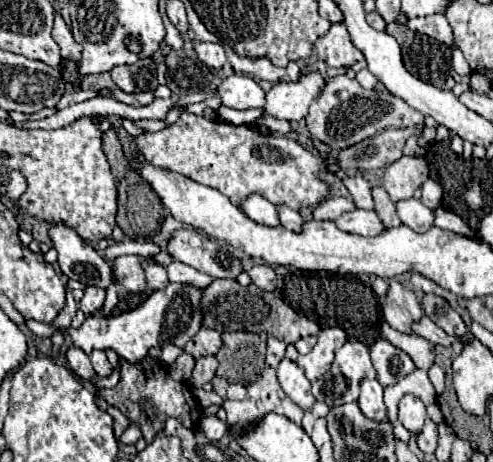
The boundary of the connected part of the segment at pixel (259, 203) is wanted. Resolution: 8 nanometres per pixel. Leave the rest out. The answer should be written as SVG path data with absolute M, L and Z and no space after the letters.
M252 194L246 198L242 210L258 224L262 226L280 226L280 220L278 220L278 210L274 204L270 204L268 200L264 200L260 194Z

